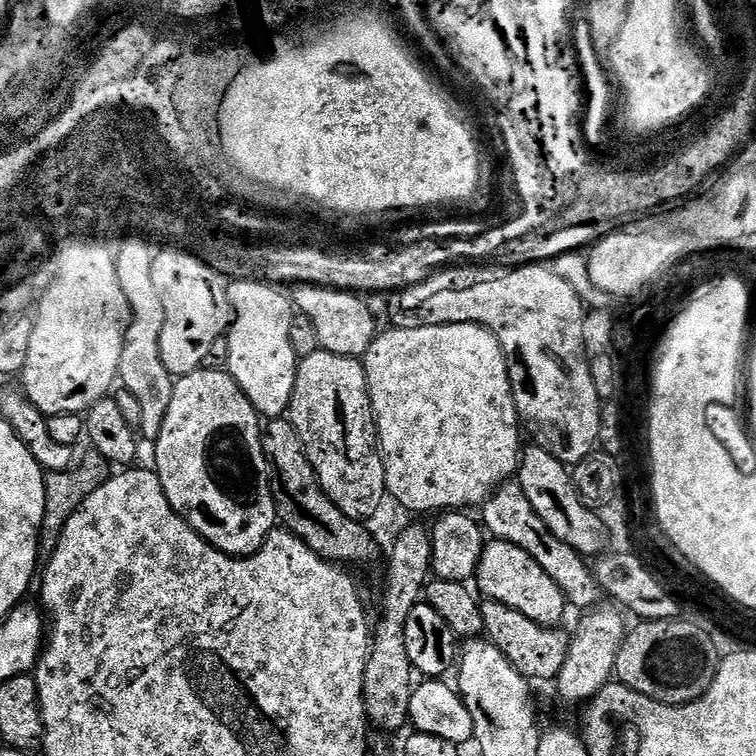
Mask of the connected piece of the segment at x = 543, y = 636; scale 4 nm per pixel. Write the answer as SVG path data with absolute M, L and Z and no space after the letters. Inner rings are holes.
M485 599L479 605L480 622L487 639L492 641L502 654L517 668L523 676L528 677L529 681L536 680L555 681L556 676L562 670L566 662L568 645L570 643L569 633L559 632L561 629L556 626L545 626L526 618L518 610L506 606L497 600ZM484 603L484 604L483 604Z

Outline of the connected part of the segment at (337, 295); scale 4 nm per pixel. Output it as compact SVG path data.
M300 286L295 289L296 293L291 293L290 299L295 311L301 316L310 318L314 322L314 330L318 334L318 345L323 351L333 352L339 356L355 356L362 358L369 350L370 346L376 341L378 327L376 320L372 317L372 312L368 309L368 304L357 293L351 290L337 290L331 288L318 288L315 286Z

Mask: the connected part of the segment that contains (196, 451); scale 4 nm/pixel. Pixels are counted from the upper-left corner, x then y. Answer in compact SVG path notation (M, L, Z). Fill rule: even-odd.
M201 366L196 371L179 377L173 386L173 398L170 401L170 408L166 410L165 421L162 422L161 432L154 441L154 447L156 447L154 471L157 478L162 482L162 490L166 490L166 498L170 502L170 506L174 506L174 510L179 516L187 520L191 527L208 544L212 544L220 552L237 558L243 558L260 551L269 533L277 525L276 503L272 497L272 481L270 479L268 463L264 457L262 417L257 412L256 407L250 402L250 398L246 398L246 394L240 389L234 377L229 376L227 371L207 366Z

